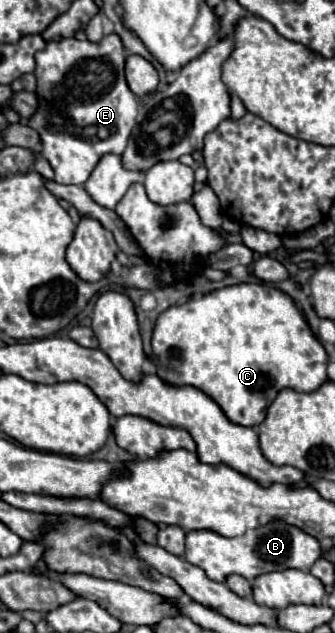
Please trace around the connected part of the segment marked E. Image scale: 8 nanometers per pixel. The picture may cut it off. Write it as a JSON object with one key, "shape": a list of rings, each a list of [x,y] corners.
{"shape":[[[116,34],[104,36],[104,40],[98,42],[98,44],[92,44],[90,40],[76,40],[76,38],[64,38],[64,40],[60,40],[60,42],[48,42],[46,48],[36,54],[36,70],[34,70],[34,74],[36,74],[36,78],[38,78],[38,90],[36,90],[36,92],[38,92],[38,96],[40,96],[40,106],[38,106],[38,112],[30,118],[28,126],[32,126],[34,130],[38,130],[40,138],[42,138],[42,156],[50,162],[58,184],[76,184],[76,186],[80,186],[80,184],[84,184],[84,182],[90,178],[94,166],[98,164],[98,160],[100,160],[104,154],[108,154],[108,152],[122,154],[122,152],[126,150],[130,132],[132,132],[132,128],[134,128],[134,124],[136,124],[136,116],[138,116],[138,96],[132,94],[130,88],[126,86],[126,78],[124,78],[124,58],[126,58],[126,56],[124,56],[124,50],[122,50],[122,42],[120,42],[120,38],[118,38]]]}

